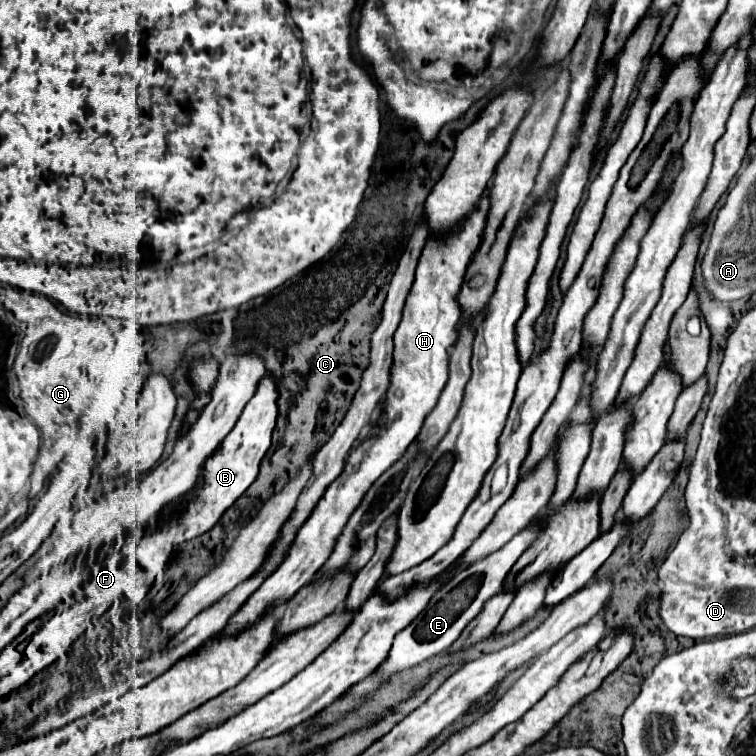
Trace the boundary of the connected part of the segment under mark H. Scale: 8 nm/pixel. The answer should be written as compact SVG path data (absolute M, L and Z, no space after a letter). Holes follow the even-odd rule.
M484 192L478 208L466 218L458 232L450 234L448 238L430 238L426 242L416 268L416 280L406 298L402 322L394 334L394 364L390 370L390 388L386 392L378 422L374 422L374 426L370 426L370 430L354 446L354 450L350 450L342 474L326 488L312 516L306 520L306 526L300 528L298 538L292 542L284 562L246 600L240 612L232 616L232 620L220 634L238 634L246 630L262 616L268 606L282 604L314 578L320 566L324 566L324 562L334 552L338 534L344 530L350 514L358 508L374 480L378 480L382 472L386 472L398 458L402 458L410 442L420 432L426 414L430 414L430 410L436 406L438 396L448 380L448 350L456 342L456 324L460 320L456 294L460 292L466 266L470 264L470 258L480 244L478 238L482 236L486 212L488 192ZM244 620L250 622L244 624Z

